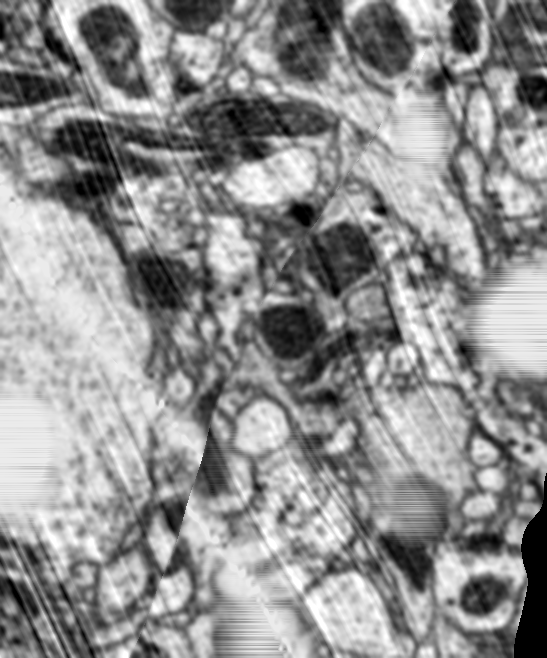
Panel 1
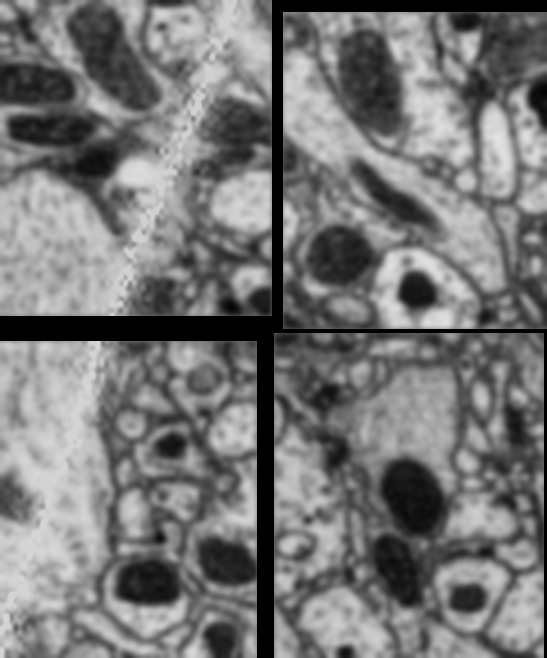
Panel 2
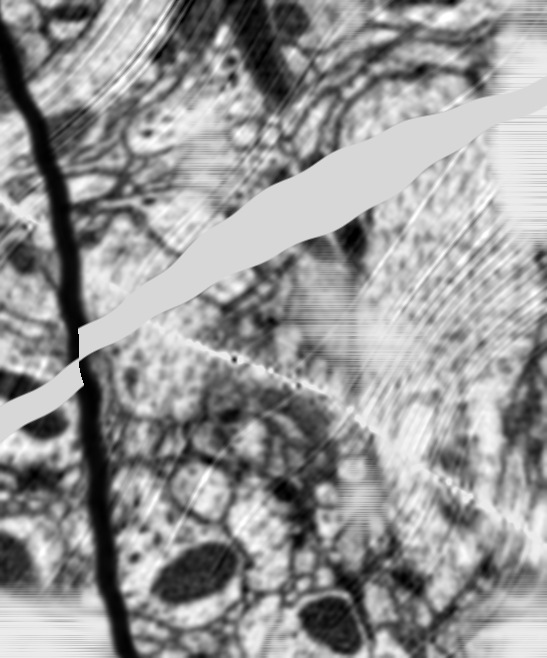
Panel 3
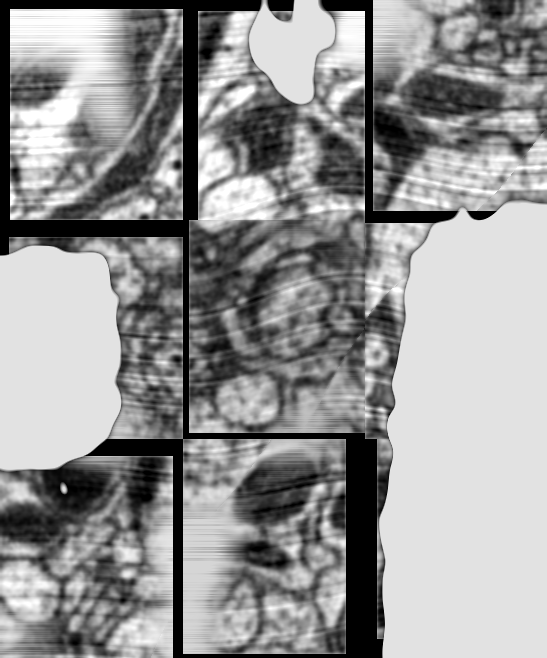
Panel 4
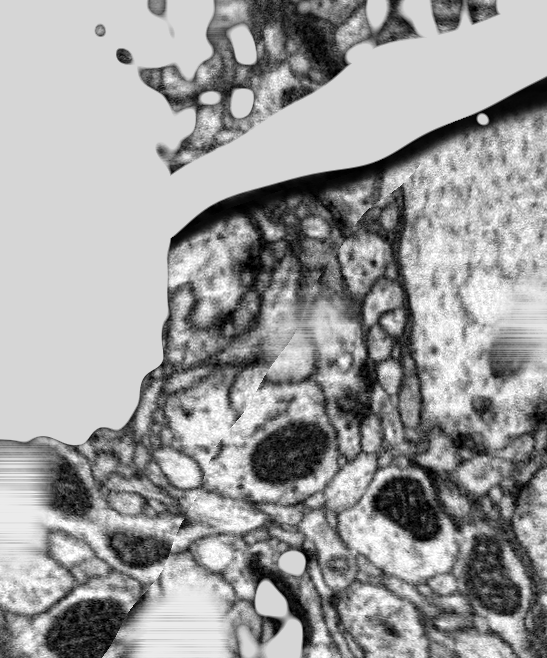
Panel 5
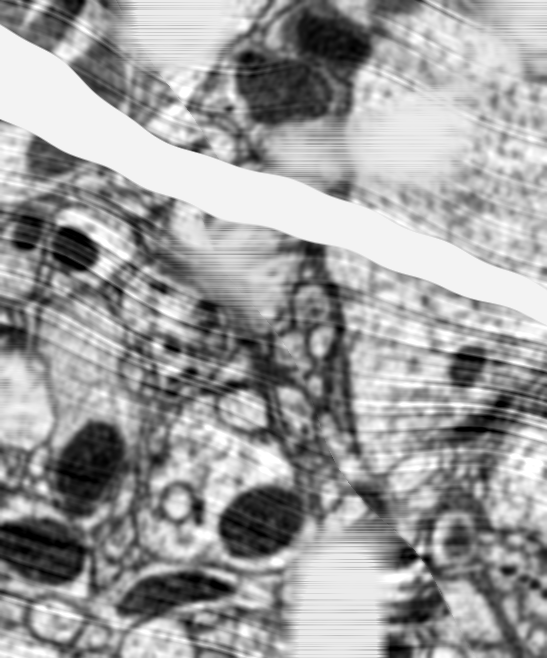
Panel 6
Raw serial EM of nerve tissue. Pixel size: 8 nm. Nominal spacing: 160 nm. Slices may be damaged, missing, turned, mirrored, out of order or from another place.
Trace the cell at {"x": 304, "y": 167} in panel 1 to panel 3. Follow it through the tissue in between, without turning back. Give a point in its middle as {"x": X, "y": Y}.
{"x": 185, "y": 214}

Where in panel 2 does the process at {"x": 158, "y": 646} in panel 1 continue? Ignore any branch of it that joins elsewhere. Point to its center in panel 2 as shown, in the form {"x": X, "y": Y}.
{"x": 97, "y": 624}

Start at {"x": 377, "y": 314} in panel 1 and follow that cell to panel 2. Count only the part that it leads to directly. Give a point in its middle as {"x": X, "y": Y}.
{"x": 355, "y": 310}

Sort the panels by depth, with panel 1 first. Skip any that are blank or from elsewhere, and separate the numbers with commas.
1, 2, 4, 6, 5, 3

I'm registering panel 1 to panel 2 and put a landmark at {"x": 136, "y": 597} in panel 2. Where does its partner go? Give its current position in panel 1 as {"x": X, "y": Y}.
{"x": 161, "y": 531}

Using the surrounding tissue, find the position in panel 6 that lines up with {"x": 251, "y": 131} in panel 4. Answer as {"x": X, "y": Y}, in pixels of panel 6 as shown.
{"x": 201, "y": 83}

